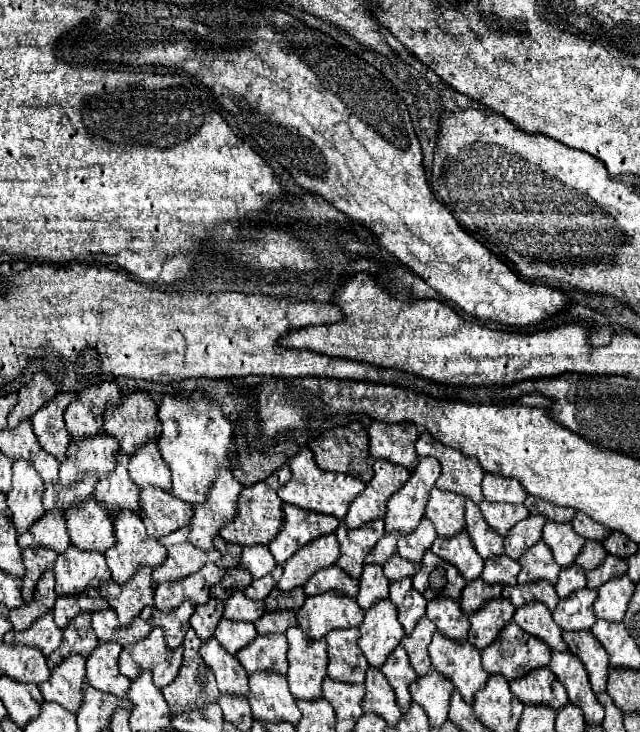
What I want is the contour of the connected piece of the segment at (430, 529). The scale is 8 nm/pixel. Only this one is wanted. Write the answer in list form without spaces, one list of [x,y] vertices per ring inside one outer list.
[[[422,519],[420,525],[410,535],[404,535],[398,539],[398,555],[412,563],[420,563],[424,553],[434,543],[434,539],[436,539],[434,525],[428,519]]]

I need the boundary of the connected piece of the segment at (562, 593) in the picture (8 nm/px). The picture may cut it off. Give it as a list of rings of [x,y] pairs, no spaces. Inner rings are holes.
[[[572,565],[572,567],[566,567],[560,571],[560,579],[556,583],[556,593],[560,599],[568,597],[570,593],[584,589],[584,587],[586,587],[586,573],[582,567]]]

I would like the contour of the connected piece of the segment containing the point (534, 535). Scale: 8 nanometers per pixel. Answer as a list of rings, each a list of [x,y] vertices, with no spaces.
[[[530,515],[528,519],[524,519],[518,525],[514,525],[508,531],[506,539],[504,539],[506,555],[512,557],[512,559],[520,559],[526,549],[530,549],[534,543],[538,543],[542,539],[544,523],[546,523],[546,517]]]

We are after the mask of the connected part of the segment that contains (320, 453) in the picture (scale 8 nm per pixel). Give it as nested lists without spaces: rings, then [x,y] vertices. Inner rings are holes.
[[[354,421],[346,427],[326,431],[310,443],[316,463],[324,471],[346,473],[368,483],[372,479],[374,457],[368,453],[368,433]]]

